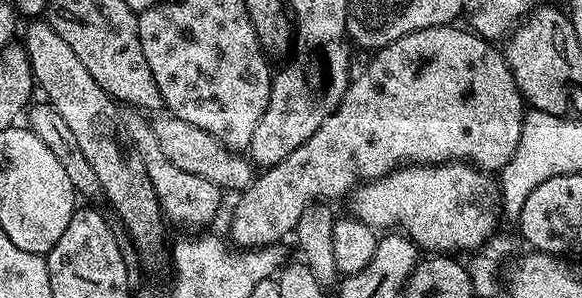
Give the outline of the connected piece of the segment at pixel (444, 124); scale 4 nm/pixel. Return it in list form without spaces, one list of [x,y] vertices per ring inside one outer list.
[[[447,24],[433,26],[432,28],[420,28],[416,32],[408,32],[404,36],[400,36],[400,40],[392,40],[392,44],[381,46],[379,50],[373,51],[371,58],[374,59],[359,74],[357,71],[353,75],[350,86],[346,89],[344,100],[336,108],[336,112],[332,116],[328,116],[328,120],[324,120],[324,124],[320,124],[320,128],[316,128],[316,132],[312,132],[312,136],[308,136],[308,140],[304,140],[304,144],[300,144],[300,148],[296,148],[296,152],[284,156],[284,160],[280,160],[280,164],[265,167],[255,177],[254,183],[237,195],[238,203],[235,204],[234,211],[230,214],[229,241],[233,245],[235,242],[238,245],[235,247],[238,248],[257,248],[281,243],[283,241],[281,238],[285,234],[286,237],[293,235],[300,216],[304,216],[304,212],[315,200],[330,200],[326,198],[342,197],[342,199],[345,199],[347,195],[357,190],[359,186],[367,182],[375,182],[378,178],[392,173],[393,170],[398,169],[400,166],[411,164],[436,166],[447,162],[465,162],[473,164],[483,172],[501,172],[508,164],[508,160],[512,160],[512,156],[516,152],[516,144],[520,144],[524,99],[522,93],[518,91],[518,85],[512,76],[512,72],[508,68],[505,53],[499,47],[497,50],[494,46],[497,45],[493,41],[484,39],[469,29],[463,28],[461,30],[458,24]]]

